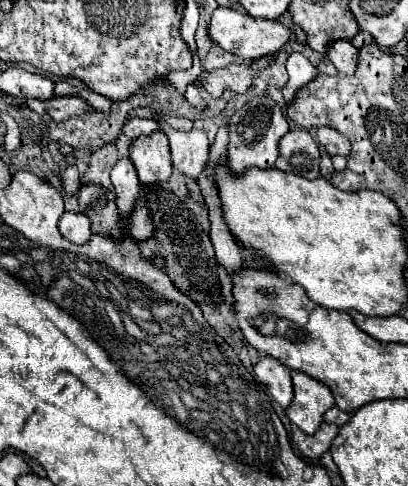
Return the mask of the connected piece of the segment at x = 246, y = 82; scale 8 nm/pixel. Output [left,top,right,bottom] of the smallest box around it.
[199,56,273,98]

